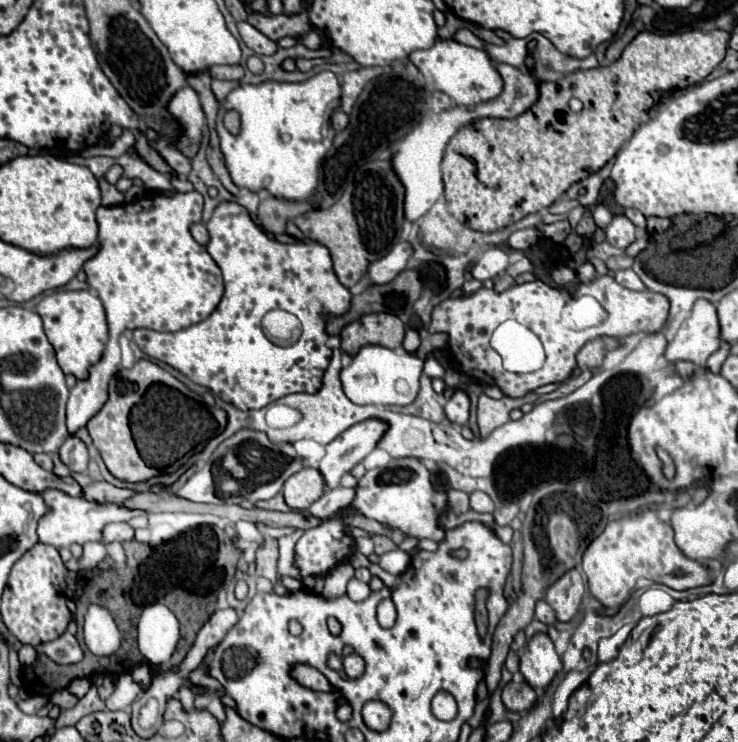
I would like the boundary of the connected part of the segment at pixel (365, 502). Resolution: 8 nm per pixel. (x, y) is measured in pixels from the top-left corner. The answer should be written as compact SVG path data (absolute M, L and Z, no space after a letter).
M398 458L388 468L368 470L358 482L352 506L362 516L388 524L408 538L430 538L436 542L444 538L444 528L438 520L448 510L448 496L446 492L434 490L430 482L430 472L418 458Z

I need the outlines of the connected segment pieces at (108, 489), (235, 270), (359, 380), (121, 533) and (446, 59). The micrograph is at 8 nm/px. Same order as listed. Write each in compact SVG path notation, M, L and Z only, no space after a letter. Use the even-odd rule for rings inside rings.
M106 480L92 482L90 486L84 488L84 498L94 500L94 502L122 502L132 498L136 492L130 488L116 488Z
M220 202L206 224L210 234L210 244L206 250L214 258L214 262L220 266L224 274L224 296L216 310L202 320L200 324L182 328L178 332L154 332L154 330L134 330L134 342L138 348L164 364L170 364L174 370L190 378L194 384L210 388L216 396L220 396L224 402L240 408L240 410L258 410L274 400L296 394L296 392L308 392L316 394L322 386L324 370L328 368L332 350L326 346L328 334L326 334L326 322L334 316L346 313L350 308L352 295L350 290L340 284L340 280L334 274L330 252L320 242L306 242L306 244L282 244L278 240L272 240L266 236L266 232L250 218L248 210L240 206L238 202ZM272 308L284 308L286 312L294 312L298 320L302 322L302 336L292 346L274 346L262 332L260 320L262 316Z
M364 346L350 362L342 368L340 380L344 394L354 404L384 404L384 406L406 406L414 402L418 394L418 378L422 374L422 360L408 354L404 348L390 350L384 346Z
M108 524L104 528L104 542L124 542L124 540L134 540L134 528L130 524Z
M436 40L428 50L414 50L408 60L422 72L424 80L436 90L448 94L456 106L472 106L500 96L504 82L496 70L494 60L482 48L472 48L456 40Z

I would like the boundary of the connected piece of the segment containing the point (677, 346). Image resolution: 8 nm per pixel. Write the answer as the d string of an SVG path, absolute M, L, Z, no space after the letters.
M696 300L690 318L686 318L676 332L674 340L666 348L666 358L670 362L688 360L698 366L706 366L710 354L714 354L722 344L720 322L716 306L710 300Z

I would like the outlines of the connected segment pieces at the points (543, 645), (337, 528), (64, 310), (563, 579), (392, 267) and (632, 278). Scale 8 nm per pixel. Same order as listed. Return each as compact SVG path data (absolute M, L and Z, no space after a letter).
M536 634L520 654L520 672L532 688L544 688L562 670L562 660L548 634Z
M336 514L334 518L322 522L318 528L310 528L296 544L296 564L302 578L324 576L342 560L352 554L352 538L344 526L344 518Z
M58 290L44 296L36 306L36 312L42 316L46 336L56 350L56 358L64 374L74 374L76 378L88 376L88 368L100 360L102 350L108 342L106 312L100 298L90 290Z
M572 568L564 576L560 576L552 586L548 586L544 600L556 610L556 618L560 622L570 622L584 594L586 594L586 586L582 582L582 576L576 568Z
M398 242L384 258L372 262L364 274L366 282L370 286L380 286L388 284L394 276L398 276L406 266L412 256L412 246L408 242Z
M618 270L618 272L614 274L614 280L616 280L618 284L630 288L630 290L644 290L644 288L646 288L646 286L642 284L642 280L640 280L632 270Z

